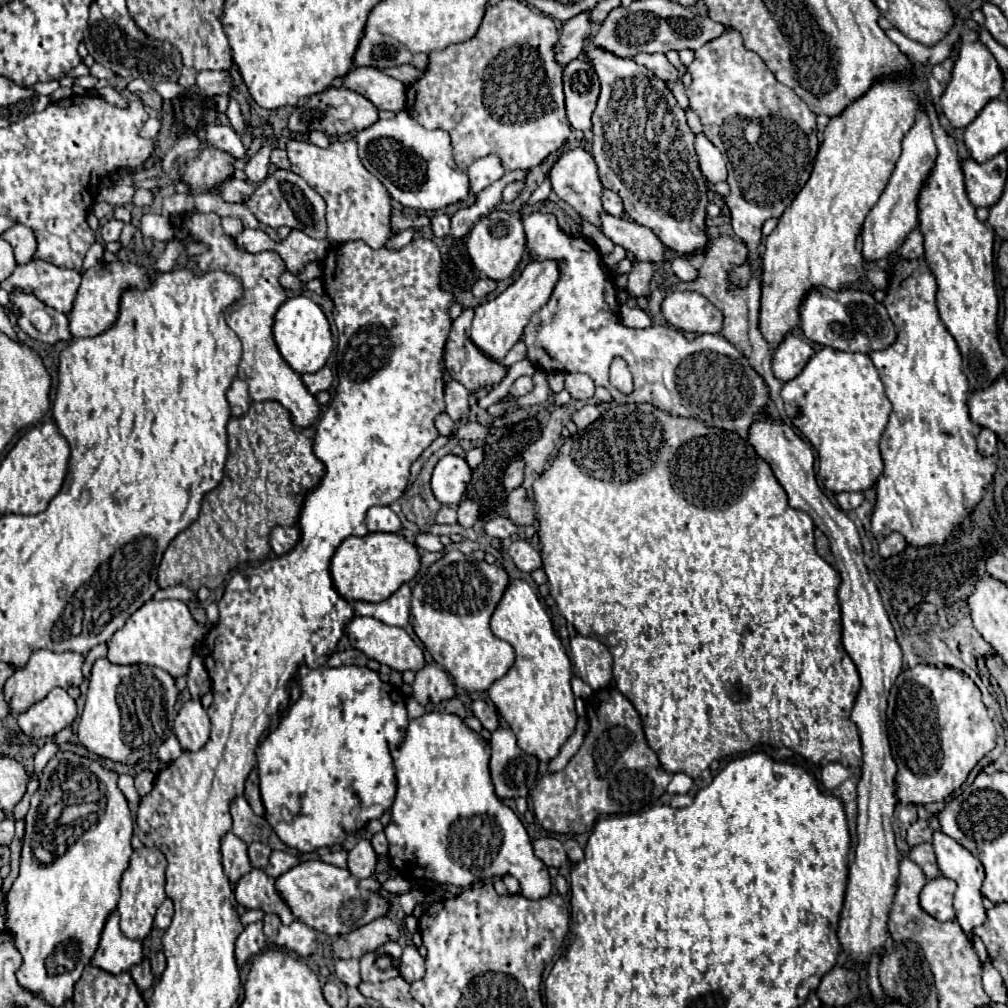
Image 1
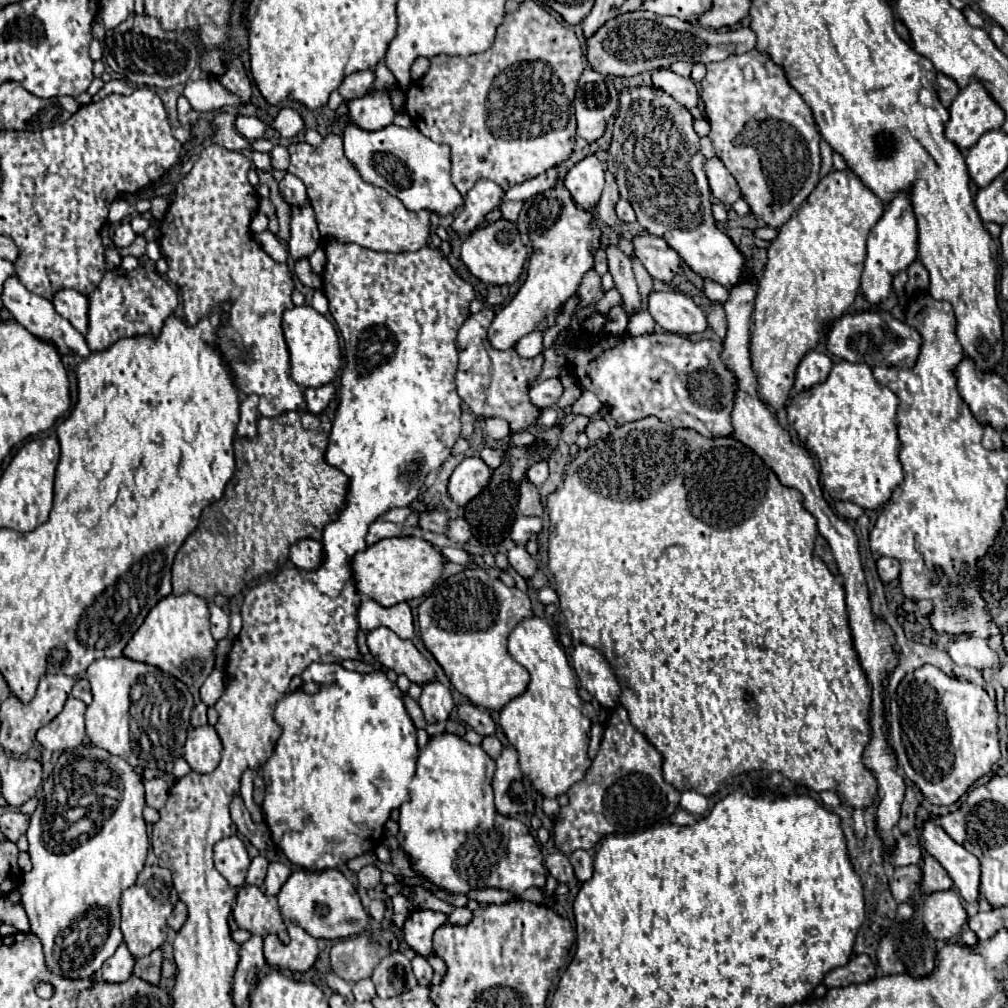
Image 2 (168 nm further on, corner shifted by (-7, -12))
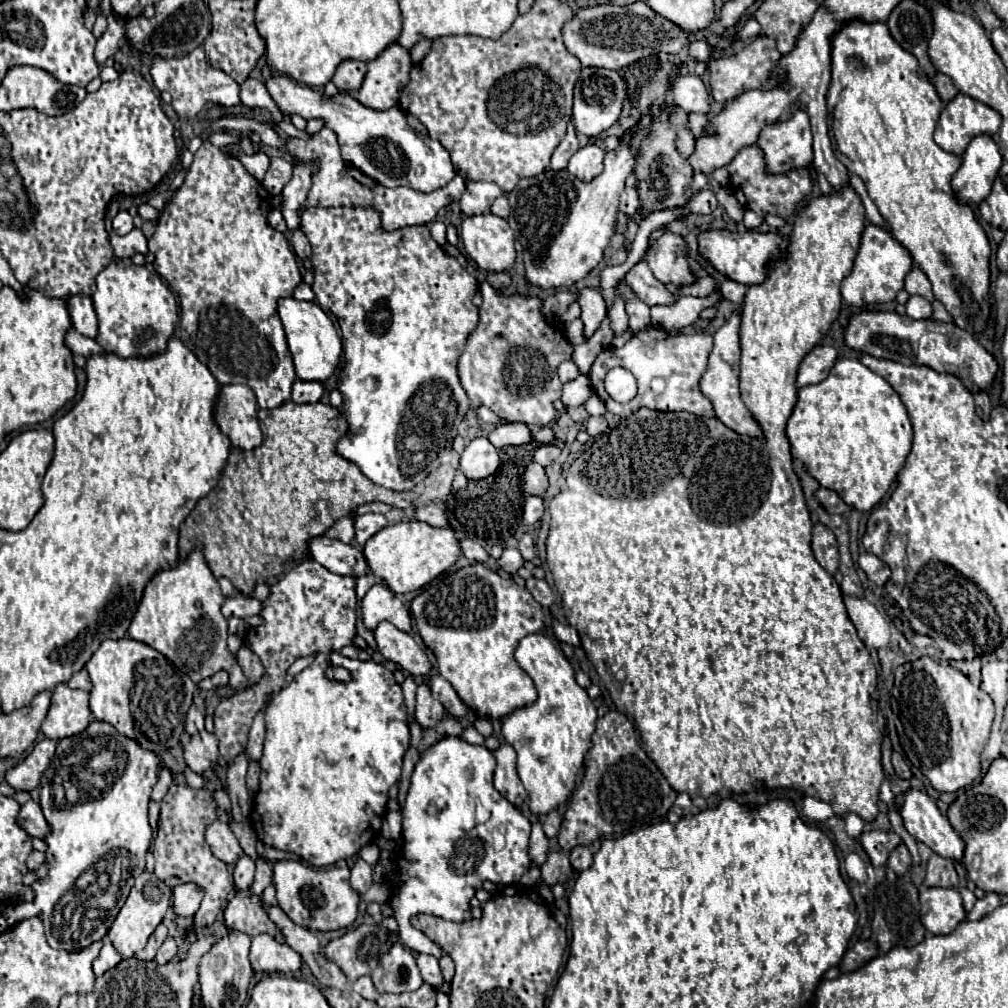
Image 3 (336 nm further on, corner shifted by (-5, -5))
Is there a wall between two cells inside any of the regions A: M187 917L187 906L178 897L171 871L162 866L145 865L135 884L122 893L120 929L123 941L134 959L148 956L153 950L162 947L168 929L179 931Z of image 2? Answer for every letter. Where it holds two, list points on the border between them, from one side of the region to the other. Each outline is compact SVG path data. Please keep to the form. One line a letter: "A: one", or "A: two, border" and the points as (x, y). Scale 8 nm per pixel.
A: two, border (179, 901), (174, 905), (167, 918), (167, 925), (169, 927)

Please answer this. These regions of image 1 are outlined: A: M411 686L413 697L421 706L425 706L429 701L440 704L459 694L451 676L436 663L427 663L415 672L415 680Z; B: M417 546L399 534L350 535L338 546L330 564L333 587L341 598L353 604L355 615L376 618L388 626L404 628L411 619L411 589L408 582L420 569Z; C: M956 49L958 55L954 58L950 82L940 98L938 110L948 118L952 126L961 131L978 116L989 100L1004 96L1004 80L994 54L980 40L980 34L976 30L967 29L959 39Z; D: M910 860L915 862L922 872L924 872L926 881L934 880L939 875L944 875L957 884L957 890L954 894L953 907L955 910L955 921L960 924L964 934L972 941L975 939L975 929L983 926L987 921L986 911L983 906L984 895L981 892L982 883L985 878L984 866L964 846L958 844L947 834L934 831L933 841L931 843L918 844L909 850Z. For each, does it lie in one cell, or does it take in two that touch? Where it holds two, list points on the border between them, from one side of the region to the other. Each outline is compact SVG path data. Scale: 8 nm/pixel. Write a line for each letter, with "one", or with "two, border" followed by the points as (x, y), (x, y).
A: one
B: two, border (407, 583), (404, 582), (381, 601), (359, 600), (353, 604)
C: one
D: two, border (931, 842), (936, 858), (941, 874)

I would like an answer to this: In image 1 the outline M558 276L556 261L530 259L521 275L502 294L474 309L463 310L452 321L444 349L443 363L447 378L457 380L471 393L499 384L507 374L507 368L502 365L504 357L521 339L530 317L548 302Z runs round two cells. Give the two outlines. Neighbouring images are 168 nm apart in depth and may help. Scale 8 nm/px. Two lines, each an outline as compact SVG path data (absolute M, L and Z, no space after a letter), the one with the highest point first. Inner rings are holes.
M530 259L521 275L516 277L514 283L508 286L502 294L493 300L484 301L483 304L473 309L469 340L489 360L502 363L509 350L521 339L530 317L548 302L556 287L558 276L556 261L538 262Z
M473 309L463 310L456 320L452 321L448 339L444 349L444 371L448 379L454 379L460 382L471 393L480 391L484 387L493 387L499 384L506 377L507 368L502 363L496 363L489 360L481 350L474 346L469 340L469 332L473 317Z

